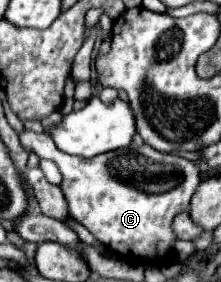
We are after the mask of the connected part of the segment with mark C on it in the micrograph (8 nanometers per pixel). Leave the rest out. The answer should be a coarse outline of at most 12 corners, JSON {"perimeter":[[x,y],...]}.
{"perimeter":[[46,132],[70,216],[124,258],[164,262],[202,182],[148,144],[84,160]]}

